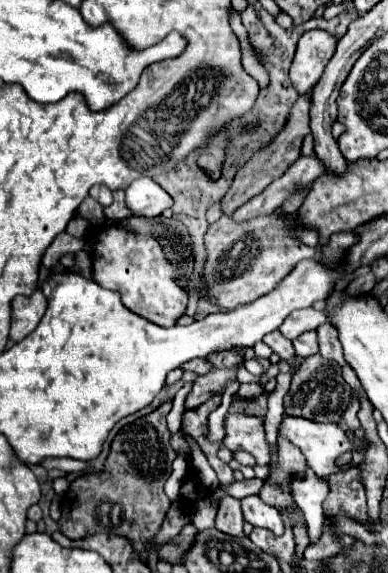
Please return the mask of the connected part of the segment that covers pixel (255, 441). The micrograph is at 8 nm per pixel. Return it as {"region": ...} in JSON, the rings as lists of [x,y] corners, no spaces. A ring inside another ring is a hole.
{"region":[[[227,414],[225,422],[227,434],[223,438],[223,446],[231,452],[247,450],[255,456],[257,464],[269,464],[271,462],[271,446],[265,438],[263,430],[263,418],[245,416],[245,414]]]}

